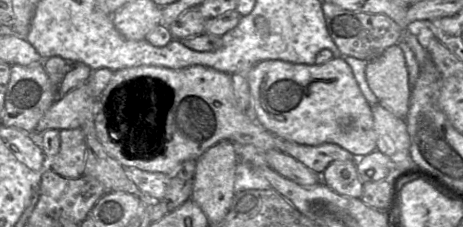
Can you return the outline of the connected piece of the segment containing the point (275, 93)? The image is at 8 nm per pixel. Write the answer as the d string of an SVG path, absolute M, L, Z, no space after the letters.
M333 57L319 65L261 61L248 72L248 81L256 121L276 137L310 146L334 143L356 157L376 150L377 134L371 105L343 57Z

